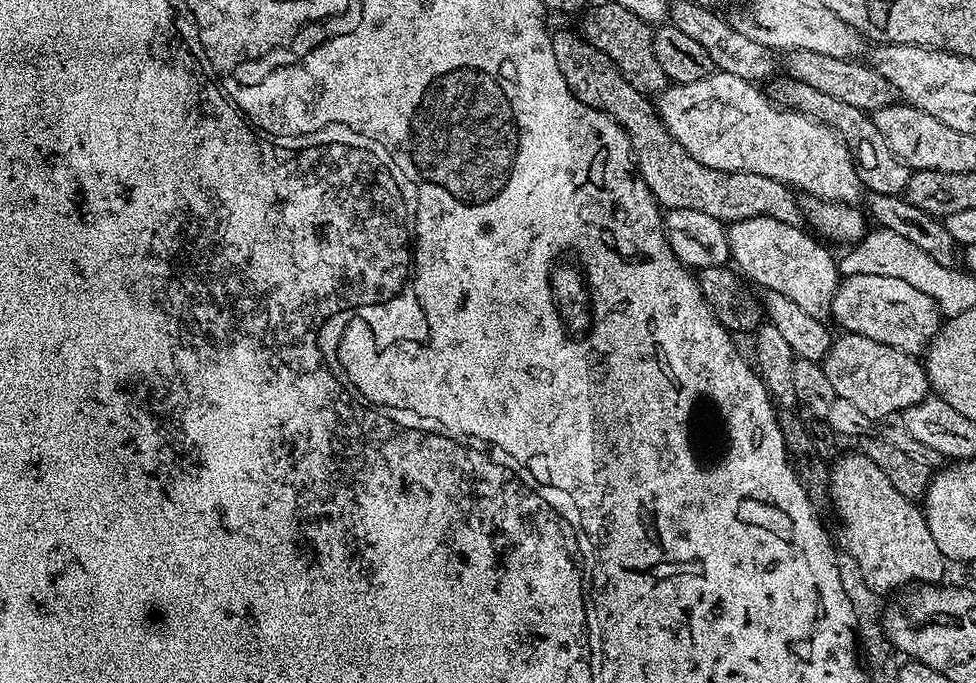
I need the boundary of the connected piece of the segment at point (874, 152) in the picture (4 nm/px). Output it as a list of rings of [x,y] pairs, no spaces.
[[[787,74],[781,76],[781,80],[772,78],[767,81],[766,95],[772,103],[780,108],[787,108],[790,112],[811,116],[813,120],[826,125],[830,131],[836,133],[848,148],[848,154],[856,167],[860,183],[867,191],[894,196],[903,193],[905,186],[908,185],[910,169],[896,157],[890,146],[886,146],[886,138],[882,138],[882,133],[878,131],[878,126],[874,126],[869,113],[858,106],[850,106],[839,98],[830,98],[830,94],[822,94],[822,90],[814,90],[814,86],[795,80],[793,76]]]

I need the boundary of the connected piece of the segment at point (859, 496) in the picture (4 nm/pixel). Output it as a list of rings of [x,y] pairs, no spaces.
[[[853,450],[831,461],[828,498],[840,523],[839,543],[842,548],[844,543],[843,551],[858,562],[874,593],[888,592],[915,580],[920,584],[932,584],[943,578],[946,561],[930,534],[930,526],[926,526],[921,505],[902,498],[890,478],[870,462],[867,454]]]

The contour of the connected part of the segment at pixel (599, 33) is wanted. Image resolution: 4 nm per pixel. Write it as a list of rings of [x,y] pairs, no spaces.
[[[614,2],[596,4],[592,9],[590,8],[583,13],[585,16],[580,28],[578,27],[579,35],[588,40],[590,46],[602,50],[602,54],[606,54],[606,58],[610,58],[610,62],[614,62],[614,66],[620,71],[622,78],[626,78],[626,82],[633,84],[639,92],[645,94],[663,92],[670,81],[662,70],[662,66],[658,66],[658,62],[654,59],[653,29],[644,24],[642,18],[630,14],[630,10],[622,10],[622,6],[618,6]]]

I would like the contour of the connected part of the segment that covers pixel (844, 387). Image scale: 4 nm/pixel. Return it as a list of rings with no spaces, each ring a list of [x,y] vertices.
[[[844,332],[833,339],[824,355],[822,367],[837,397],[858,406],[862,414],[877,422],[895,417],[892,416],[895,412],[896,415],[903,413],[904,409],[914,406],[930,392],[924,365],[915,355],[853,332]]]

